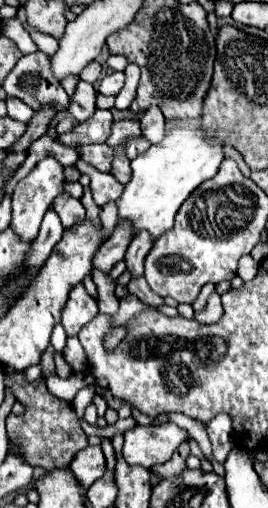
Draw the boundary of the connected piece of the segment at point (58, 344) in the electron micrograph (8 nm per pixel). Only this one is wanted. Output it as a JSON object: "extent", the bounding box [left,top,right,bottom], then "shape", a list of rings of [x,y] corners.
{"extent":[50,323,67,352],"shape":[[[58,323],[52,332],[50,343],[56,351],[62,352],[66,345],[67,335],[61,323]]]}

